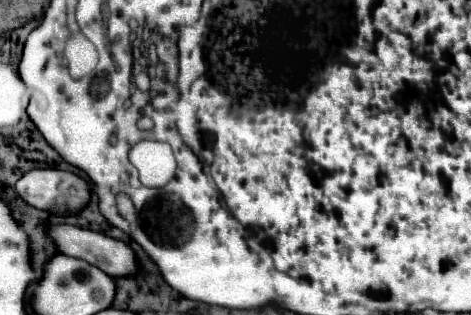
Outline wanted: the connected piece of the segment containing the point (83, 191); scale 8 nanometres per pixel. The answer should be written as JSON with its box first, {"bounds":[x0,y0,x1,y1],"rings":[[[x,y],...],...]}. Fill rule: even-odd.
{"bounds":[16,169,90,215],"rings":[[[34,169],[16,183],[18,195],[32,207],[66,215],[78,213],[90,199],[88,183],[60,169]]]}

